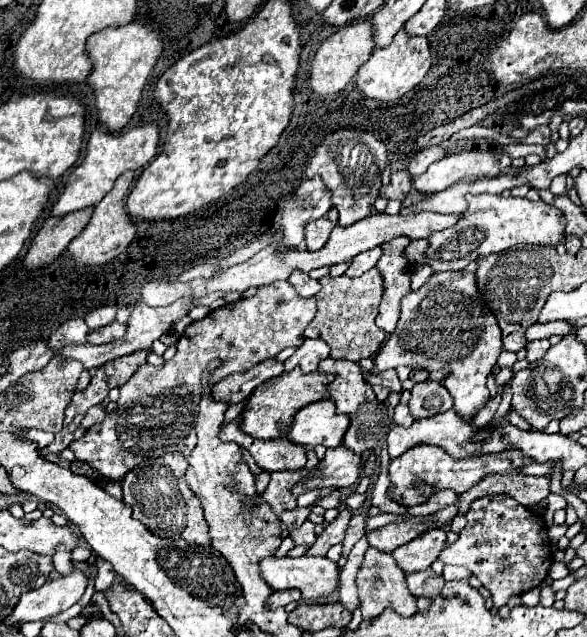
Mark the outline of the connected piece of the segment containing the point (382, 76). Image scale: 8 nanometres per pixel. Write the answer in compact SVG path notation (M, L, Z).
M403 29L393 37L391 45L385 49L375 49L367 63L361 65L357 73L357 87L369 99L377 101L393 101L411 91L429 71L431 67L431 51L427 37L409 37Z

